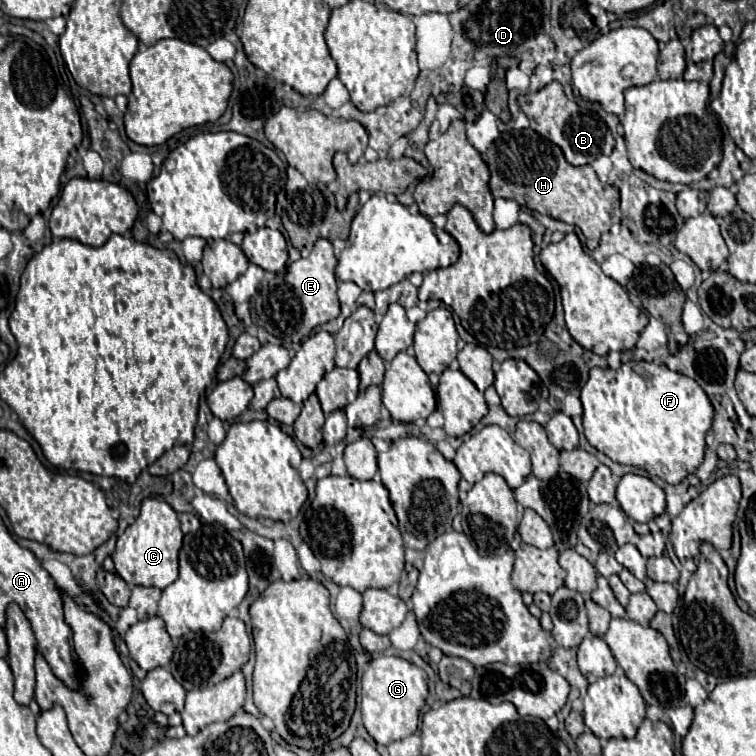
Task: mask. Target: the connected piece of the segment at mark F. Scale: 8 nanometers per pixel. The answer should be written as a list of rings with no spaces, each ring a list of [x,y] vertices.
[[[626,362],[618,370],[612,368],[592,368],[590,378],[582,388],[582,406],[584,406],[584,436],[600,452],[618,464],[638,466],[650,470],[668,484],[678,484],[704,460],[704,436],[712,426],[714,408],[706,392],[688,376],[668,370],[666,366],[656,366],[650,362]]]

